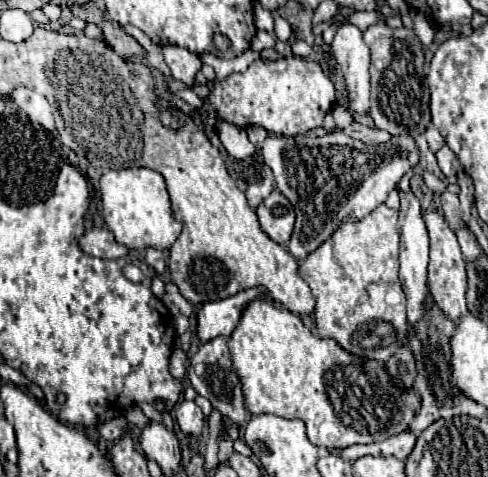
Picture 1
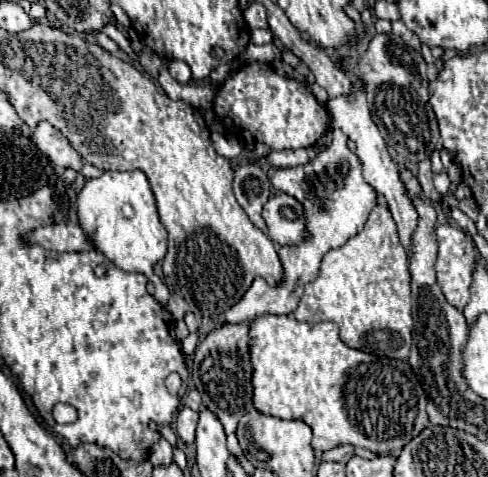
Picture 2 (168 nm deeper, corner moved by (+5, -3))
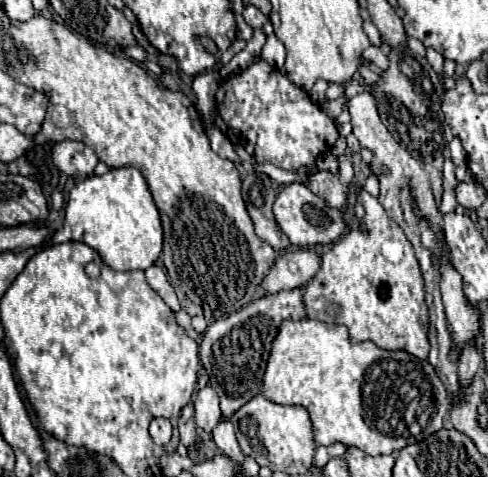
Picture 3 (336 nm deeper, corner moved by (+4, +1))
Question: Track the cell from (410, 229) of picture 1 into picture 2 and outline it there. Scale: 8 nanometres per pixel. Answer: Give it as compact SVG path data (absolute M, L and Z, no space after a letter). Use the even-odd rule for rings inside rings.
M361 78L353 80L351 84L351 92L347 96L337 96L337 98L331 98L327 104L327 112L331 116L331 128L339 128L343 130L355 144L357 144L357 156L363 164L363 176L365 180L379 192L385 196L387 204L389 204L389 210L393 214L393 220L397 224L397 236L399 236L399 242L401 246L409 252L411 246L413 246L413 234L417 230L417 224L419 224L419 214L413 206L413 200L409 198L407 190L405 190L405 184L401 182L401 176L397 172L397 166L395 162L391 160L387 148L385 148L385 140L381 138L375 122L371 120L371 114L369 114L369 106L367 106L367 98L365 98L365 82Z

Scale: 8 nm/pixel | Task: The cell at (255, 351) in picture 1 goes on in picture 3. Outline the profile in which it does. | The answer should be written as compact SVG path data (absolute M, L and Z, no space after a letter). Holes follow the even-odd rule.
M286 320L282 324L264 374L264 396L278 404L300 404L310 412L316 444L328 446L334 442L356 446L370 456L392 454L408 444L422 442L444 426L450 414L448 392L430 366L404 350L382 350L374 342L354 344L348 338L348 328L318 320Z

